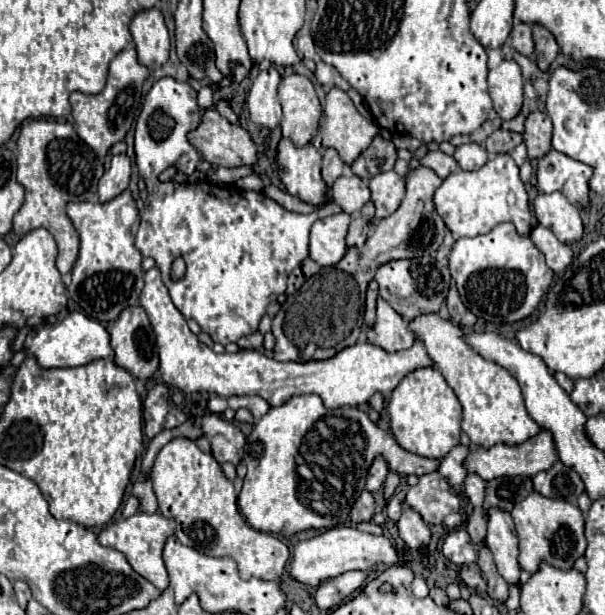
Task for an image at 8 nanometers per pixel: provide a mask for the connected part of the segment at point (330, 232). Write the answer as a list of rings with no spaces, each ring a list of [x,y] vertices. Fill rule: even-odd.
[[[330,215],[312,225],[310,233],[310,257],[320,267],[330,267],[342,259],[346,253],[346,231],[350,225],[350,215]]]

